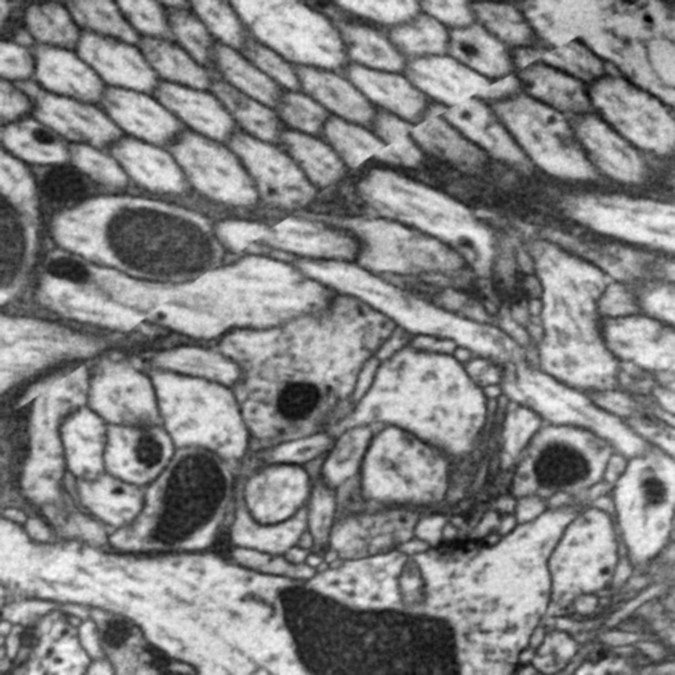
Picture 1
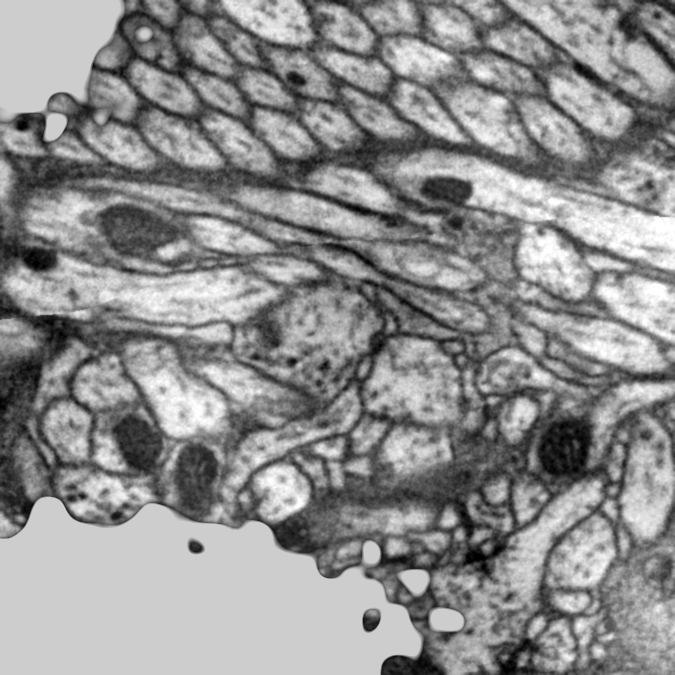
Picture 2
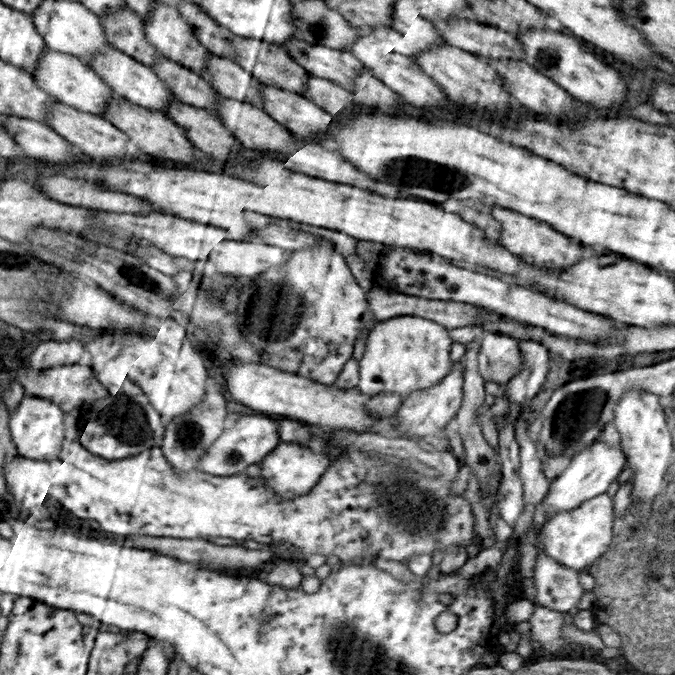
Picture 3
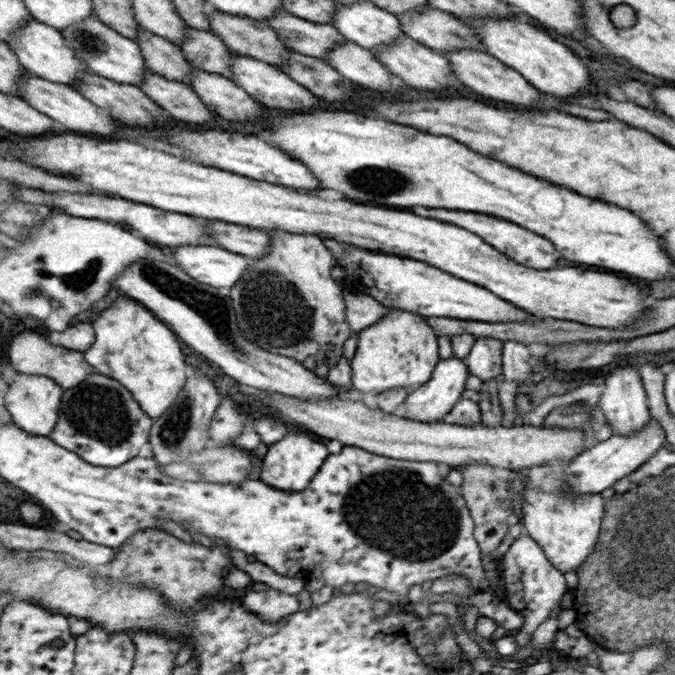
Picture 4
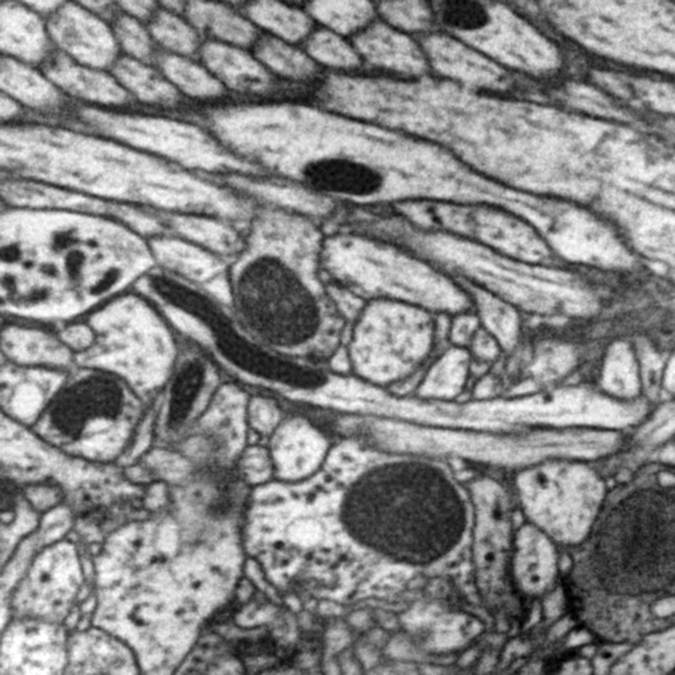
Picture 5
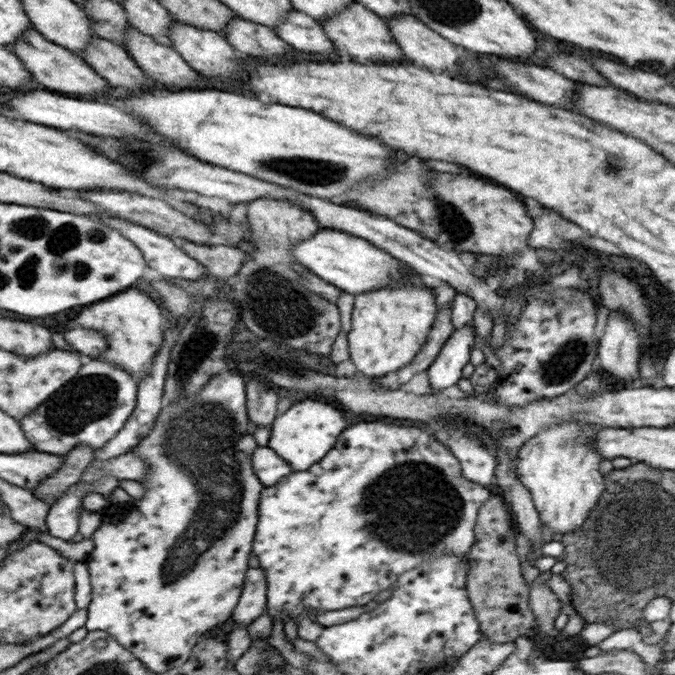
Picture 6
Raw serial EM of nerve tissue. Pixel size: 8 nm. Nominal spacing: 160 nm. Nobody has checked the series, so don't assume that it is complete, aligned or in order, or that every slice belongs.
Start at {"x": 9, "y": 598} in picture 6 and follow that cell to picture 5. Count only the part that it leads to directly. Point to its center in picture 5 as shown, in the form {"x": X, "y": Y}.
{"x": 51, "y": 590}

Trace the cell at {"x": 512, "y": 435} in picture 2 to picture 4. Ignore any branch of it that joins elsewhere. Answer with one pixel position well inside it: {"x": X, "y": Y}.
{"x": 516, "y": 358}

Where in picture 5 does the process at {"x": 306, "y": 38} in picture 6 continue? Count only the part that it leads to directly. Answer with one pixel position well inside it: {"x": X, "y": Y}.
{"x": 325, "y": 46}

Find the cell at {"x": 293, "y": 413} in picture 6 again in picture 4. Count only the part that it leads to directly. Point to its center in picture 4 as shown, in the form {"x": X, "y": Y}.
{"x": 291, "y": 465}

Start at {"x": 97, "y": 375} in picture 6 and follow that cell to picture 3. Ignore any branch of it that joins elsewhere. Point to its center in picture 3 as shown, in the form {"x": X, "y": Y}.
{"x": 117, "y": 422}

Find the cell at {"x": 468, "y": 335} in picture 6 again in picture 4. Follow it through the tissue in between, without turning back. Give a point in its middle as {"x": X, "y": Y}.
{"x": 433, "y": 402}

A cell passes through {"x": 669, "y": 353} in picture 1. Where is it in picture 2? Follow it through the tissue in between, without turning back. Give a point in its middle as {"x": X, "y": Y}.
{"x": 604, "y": 341}

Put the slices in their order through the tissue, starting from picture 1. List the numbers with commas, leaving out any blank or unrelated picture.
1, 2, 3, 4, 5, 6

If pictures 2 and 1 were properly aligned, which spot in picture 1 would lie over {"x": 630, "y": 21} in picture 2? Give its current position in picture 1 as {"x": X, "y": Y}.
{"x": 649, "y": 14}

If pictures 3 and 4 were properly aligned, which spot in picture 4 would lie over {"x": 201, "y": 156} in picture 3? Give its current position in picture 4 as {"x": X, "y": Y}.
{"x": 209, "y": 146}

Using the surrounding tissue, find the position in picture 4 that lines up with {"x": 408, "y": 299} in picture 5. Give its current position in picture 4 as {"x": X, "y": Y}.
{"x": 408, "y": 299}

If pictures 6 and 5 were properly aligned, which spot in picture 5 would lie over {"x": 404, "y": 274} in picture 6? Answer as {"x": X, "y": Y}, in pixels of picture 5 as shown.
{"x": 404, "y": 274}

